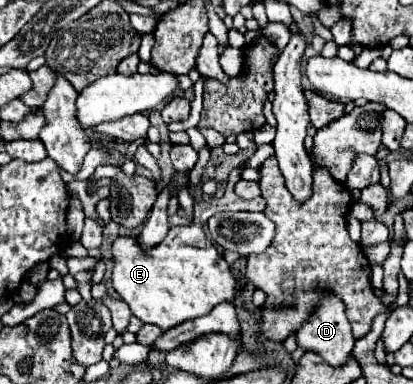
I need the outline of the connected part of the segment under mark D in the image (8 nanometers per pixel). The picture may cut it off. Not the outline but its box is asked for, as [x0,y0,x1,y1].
[296,290,356,368]

